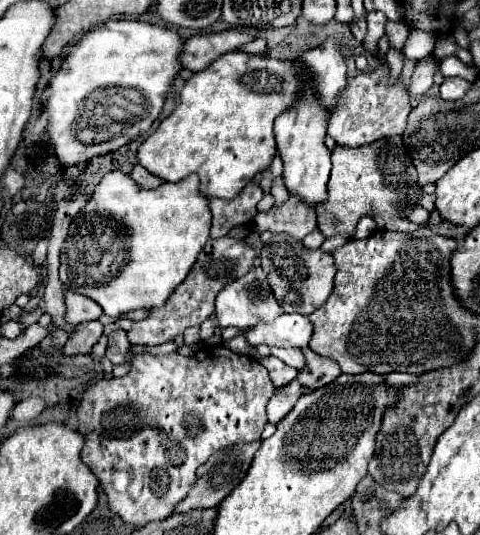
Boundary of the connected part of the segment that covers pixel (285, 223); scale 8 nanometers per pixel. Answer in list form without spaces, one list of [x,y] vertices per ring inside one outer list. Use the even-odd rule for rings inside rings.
[[[290,194],[284,204],[272,206],[268,212],[258,212],[254,226],[258,232],[286,232],[292,238],[302,240],[316,228],[316,212],[314,206],[308,206],[300,196]]]

